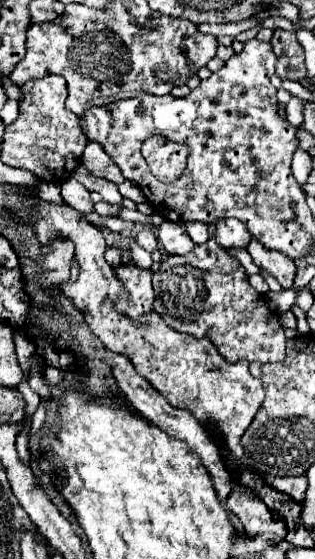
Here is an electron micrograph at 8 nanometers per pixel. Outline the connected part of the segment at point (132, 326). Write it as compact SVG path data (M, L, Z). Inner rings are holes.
M39 201L37 209L41 211L41 219L35 221L35 235L43 245L49 245L55 241L55 237L67 237L75 243L79 277L77 281L65 281L63 293L85 313L85 321L91 331L103 341L107 349L127 355L133 361L137 373L145 377L163 397L167 397L171 405L189 409L201 423L209 421L223 439L223 447L229 451L229 459L239 461L243 455L239 439L253 421L265 397L261 381L247 369L249 363L223 361L211 341L205 337L197 339L187 333L179 333L171 329L163 319L141 323L119 313L115 309L115 301L123 297L125 289L119 285L117 277L107 277L115 271L105 261L107 243L101 235L101 229L79 217L79 213L69 207Z

